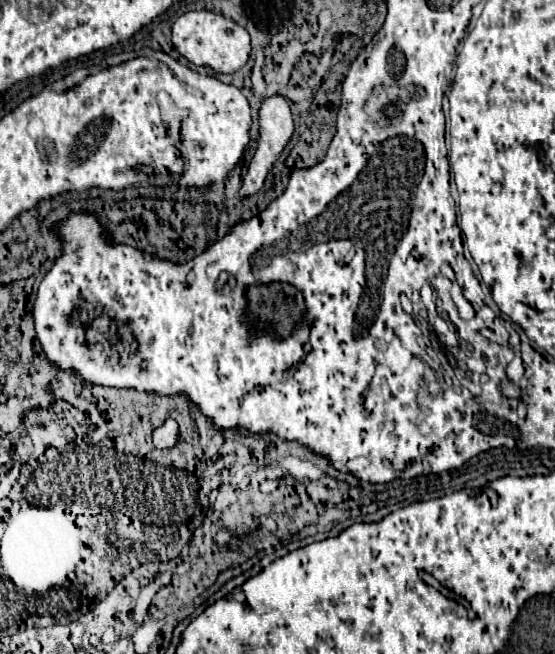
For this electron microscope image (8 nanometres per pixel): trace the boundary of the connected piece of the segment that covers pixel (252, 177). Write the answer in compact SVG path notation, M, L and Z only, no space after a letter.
M272 95L262 101L262 107L258 111L258 123L260 139L240 189L242 195L252 195L262 187L272 163L286 147L294 131L290 107L282 95Z

